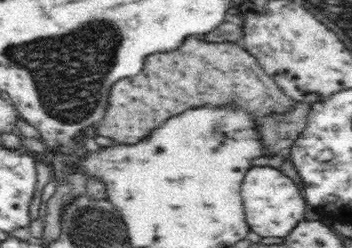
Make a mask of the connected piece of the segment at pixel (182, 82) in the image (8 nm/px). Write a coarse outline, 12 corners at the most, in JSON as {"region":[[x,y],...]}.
{"region":[[189,37],[111,87],[97,135],[133,145],[191,105],[295,103],[239,45]]}

